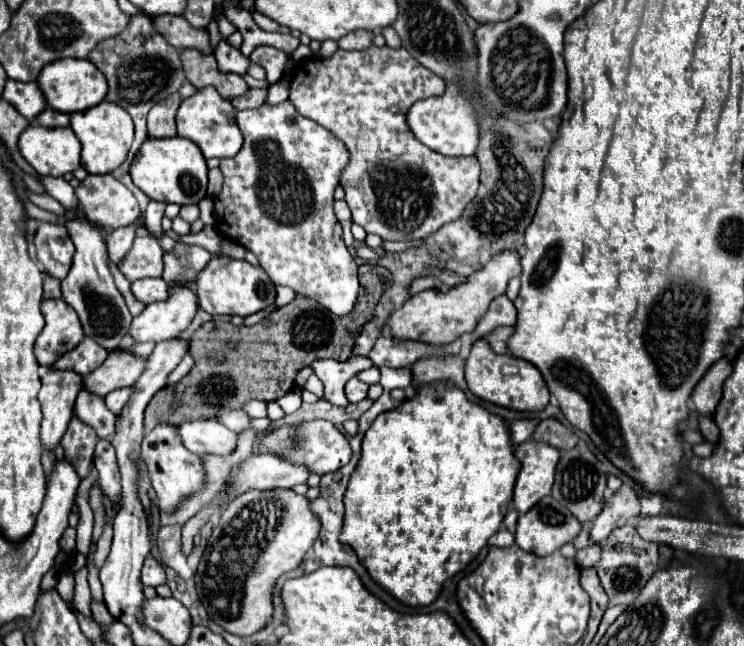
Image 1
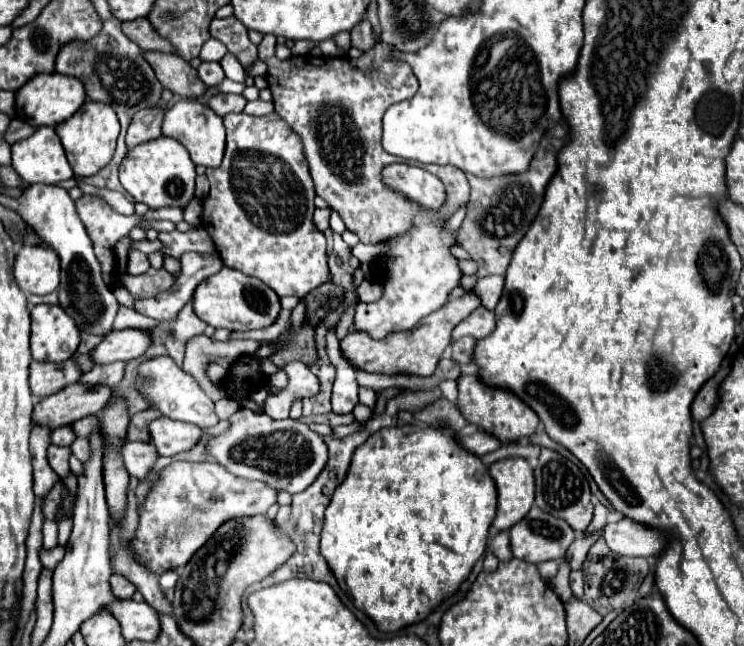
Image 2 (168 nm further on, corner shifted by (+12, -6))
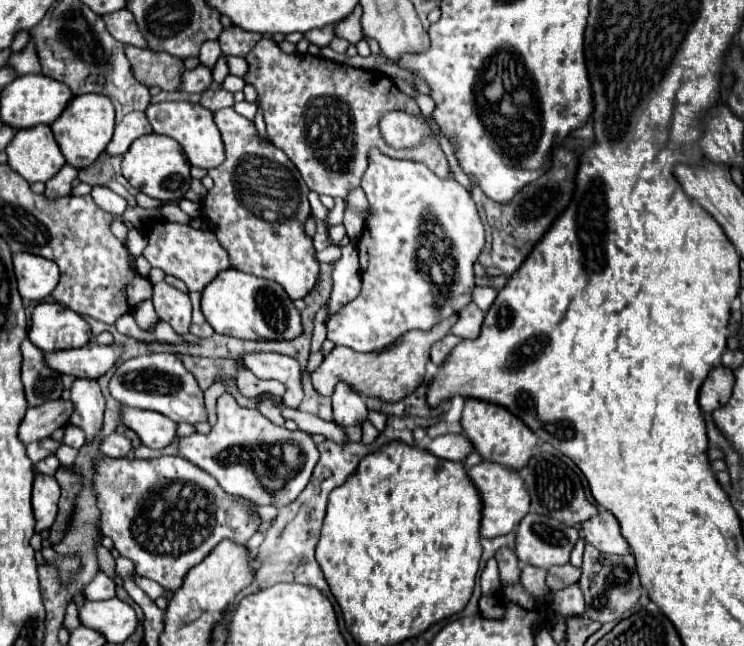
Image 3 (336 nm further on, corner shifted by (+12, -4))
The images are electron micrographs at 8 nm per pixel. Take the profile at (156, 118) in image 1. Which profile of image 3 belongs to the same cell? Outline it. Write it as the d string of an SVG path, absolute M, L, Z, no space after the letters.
M130 112L128 116L124 116L120 124L116 124L114 138L108 144L106 152L122 156L130 148L130 144L144 134L152 134L152 126L148 124L148 118L144 116L144 112Z

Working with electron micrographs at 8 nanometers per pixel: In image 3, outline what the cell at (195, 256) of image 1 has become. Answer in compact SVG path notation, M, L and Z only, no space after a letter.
M150 300L140 302L140 304L136 306L136 310L132 310L132 316L136 318L138 326L140 326L140 328L144 328L144 330L148 330L152 324L158 324L158 316L156 316L154 306L152 306L152 302L150 302Z

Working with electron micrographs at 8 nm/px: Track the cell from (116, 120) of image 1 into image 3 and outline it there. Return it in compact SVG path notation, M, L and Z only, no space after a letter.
M84 94L84 96L74 96L68 104L68 108L62 112L62 116L50 126L54 132L54 138L66 158L68 164L74 168L82 170L88 168L108 146L112 140L116 126L116 112L114 106L106 96L100 94Z

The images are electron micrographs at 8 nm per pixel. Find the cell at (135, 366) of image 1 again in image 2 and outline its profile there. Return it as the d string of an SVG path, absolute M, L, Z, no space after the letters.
M72 384L72 386L66 386L64 390L60 390L60 394L52 394L52 398L42 398L40 402L36 402L34 410L32 410L32 424L36 426L46 426L50 430L56 430L56 428L62 428L62 426L68 426L80 418L86 418L86 416L92 416L96 412L100 412L106 402L110 400L110 388L106 386L98 386L98 388L88 388L84 384Z

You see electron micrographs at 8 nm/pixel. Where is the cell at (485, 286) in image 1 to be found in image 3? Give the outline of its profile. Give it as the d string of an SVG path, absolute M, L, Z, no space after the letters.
M450 316L448 320L442 320L442 324L436 324L436 328L430 328L428 332L424 330L412 330L400 336L396 342L392 342L388 348L380 352L352 352L352 348L336 346L330 354L324 356L324 362L312 372L312 384L314 388L330 396L334 390L334 384L344 380L348 382L356 392L366 394L366 396L380 396L382 400L396 402L408 394L412 394L426 378L426 364L430 362L430 348L436 340L442 340L452 324L456 322L456 316Z

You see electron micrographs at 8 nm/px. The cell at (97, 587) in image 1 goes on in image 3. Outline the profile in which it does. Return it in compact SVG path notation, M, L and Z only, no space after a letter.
M54 454L44 458L44 460L40 460L38 464L34 464L34 470L40 470L42 474L54 474L58 468L60 468L60 460Z

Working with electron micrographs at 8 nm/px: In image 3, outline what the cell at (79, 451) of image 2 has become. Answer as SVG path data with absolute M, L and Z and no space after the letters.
M66 424L66 434L64 434L64 438L62 438L62 442L66 444L66 446L72 446L72 448L76 448L76 450L80 450L82 446L84 446L84 432L80 432L80 428L74 428L72 424Z

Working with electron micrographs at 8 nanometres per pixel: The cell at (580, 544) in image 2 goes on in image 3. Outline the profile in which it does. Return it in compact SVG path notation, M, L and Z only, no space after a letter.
M568 562L568 564L562 564L562 566L550 568L550 570L548 570L546 584L550 586L552 592L556 592L556 590L560 590L560 588L566 588L566 586L578 582L578 578L580 578L580 568L572 566L572 564Z

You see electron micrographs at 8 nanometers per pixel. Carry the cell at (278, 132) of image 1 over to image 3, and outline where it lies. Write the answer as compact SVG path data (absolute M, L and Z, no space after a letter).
M222 108L214 112L214 122L226 146L226 160L218 168L208 170L208 176L214 180L214 188L208 190L204 198L204 216L212 222L214 234L220 246L228 252L232 268L282 284L292 300L304 298L314 288L320 272L316 248L312 238L304 232L304 222L310 216L308 186L292 160L288 160L288 156L284 156L284 152L280 152L280 148L276 148L270 140L262 138L252 120L236 114L234 108Z

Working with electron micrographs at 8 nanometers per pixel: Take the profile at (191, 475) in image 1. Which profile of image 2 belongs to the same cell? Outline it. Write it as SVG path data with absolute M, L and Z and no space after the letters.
M126 442L122 446L122 458L124 458L124 466L128 470L128 474L138 476L138 480L142 480L148 470L152 468L154 460L156 460L156 448L150 442Z

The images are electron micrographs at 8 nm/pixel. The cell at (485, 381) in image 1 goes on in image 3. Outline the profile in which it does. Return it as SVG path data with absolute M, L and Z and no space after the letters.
M464 400L462 428L484 460L500 462L502 466L508 466L512 470L520 470L522 466L526 466L532 456L534 444L538 444L536 434L528 426L524 426L522 420L516 420L516 416L508 412L508 408L504 410L500 408L500 404L484 404L484 400Z

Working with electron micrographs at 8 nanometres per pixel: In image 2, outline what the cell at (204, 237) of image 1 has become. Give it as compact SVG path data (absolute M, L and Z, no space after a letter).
M150 240L130 242L130 252L132 252L132 250L140 250L140 252L144 252L144 254L152 254L152 252L160 250L160 242L158 242L158 240L154 240L154 242L150 242Z

